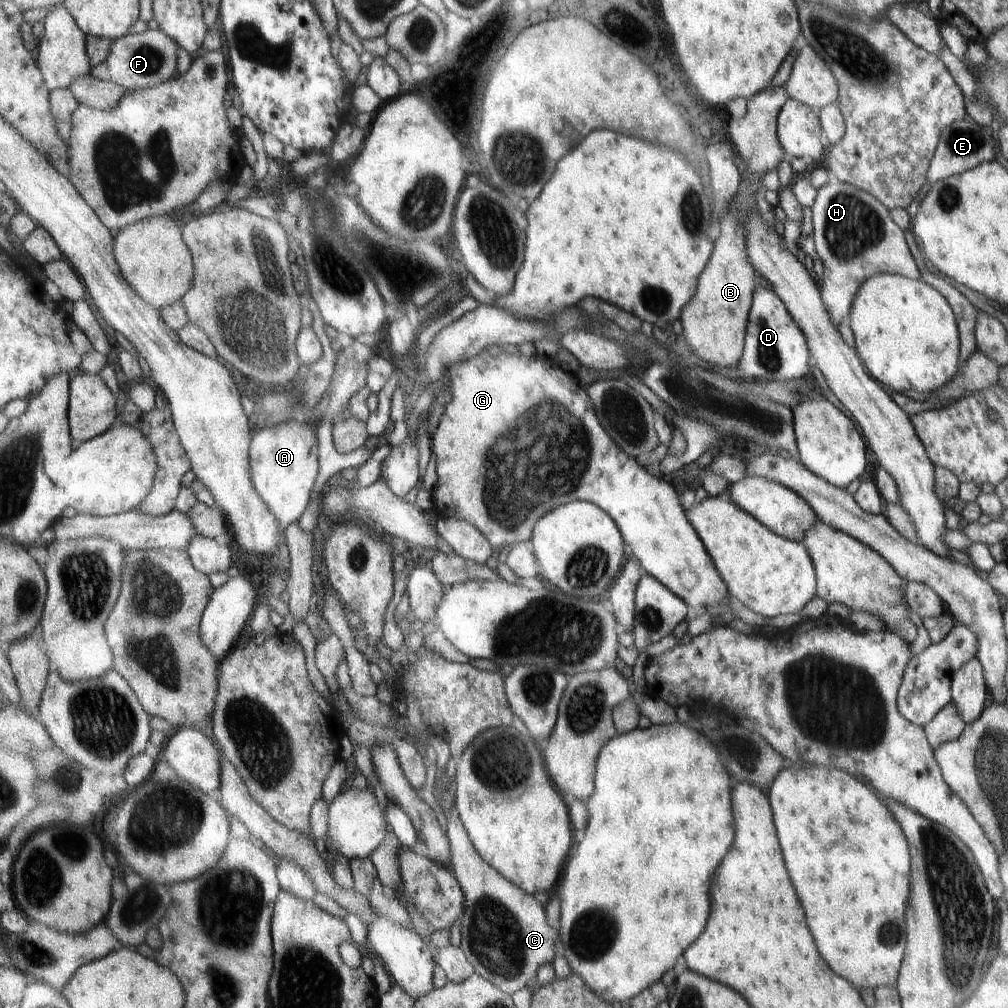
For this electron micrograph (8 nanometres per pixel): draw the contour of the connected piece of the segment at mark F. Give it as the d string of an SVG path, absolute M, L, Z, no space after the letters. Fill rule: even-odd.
M160 28L131 33L115 41L110 60L106 64L94 67L93 75L100 80L118 82L130 90L158 88L179 76L178 48L180 47L174 38Z

